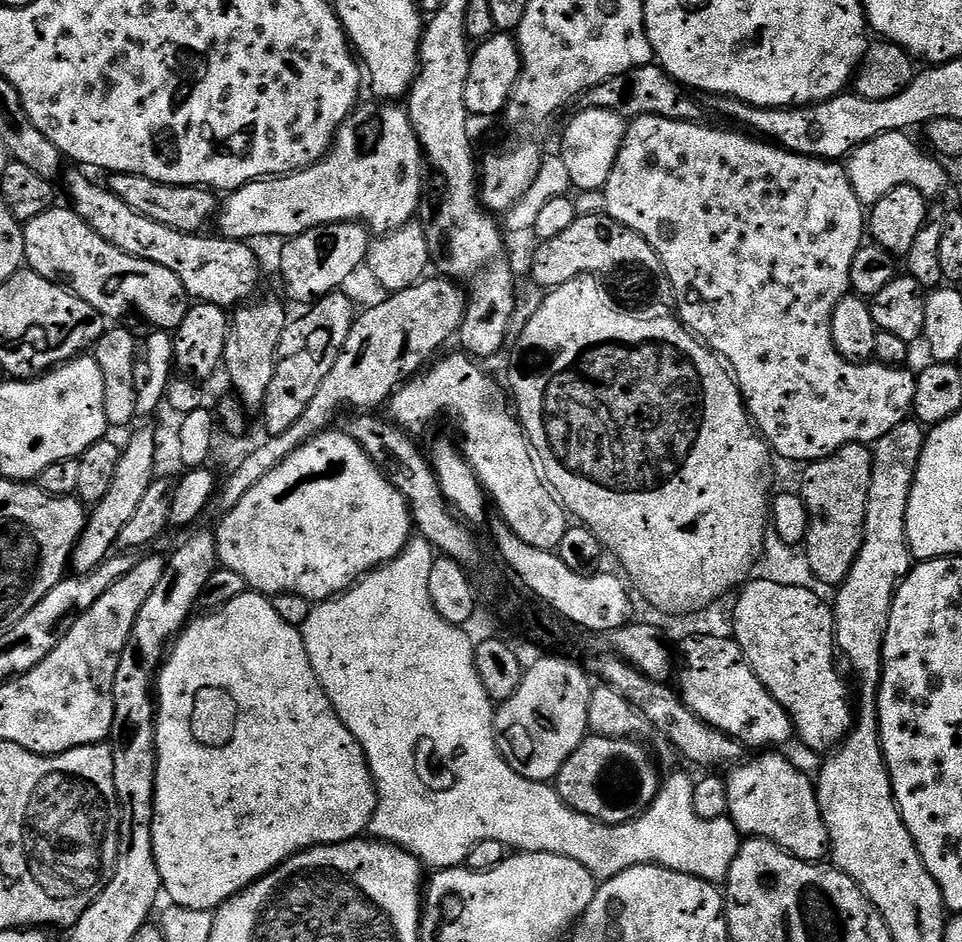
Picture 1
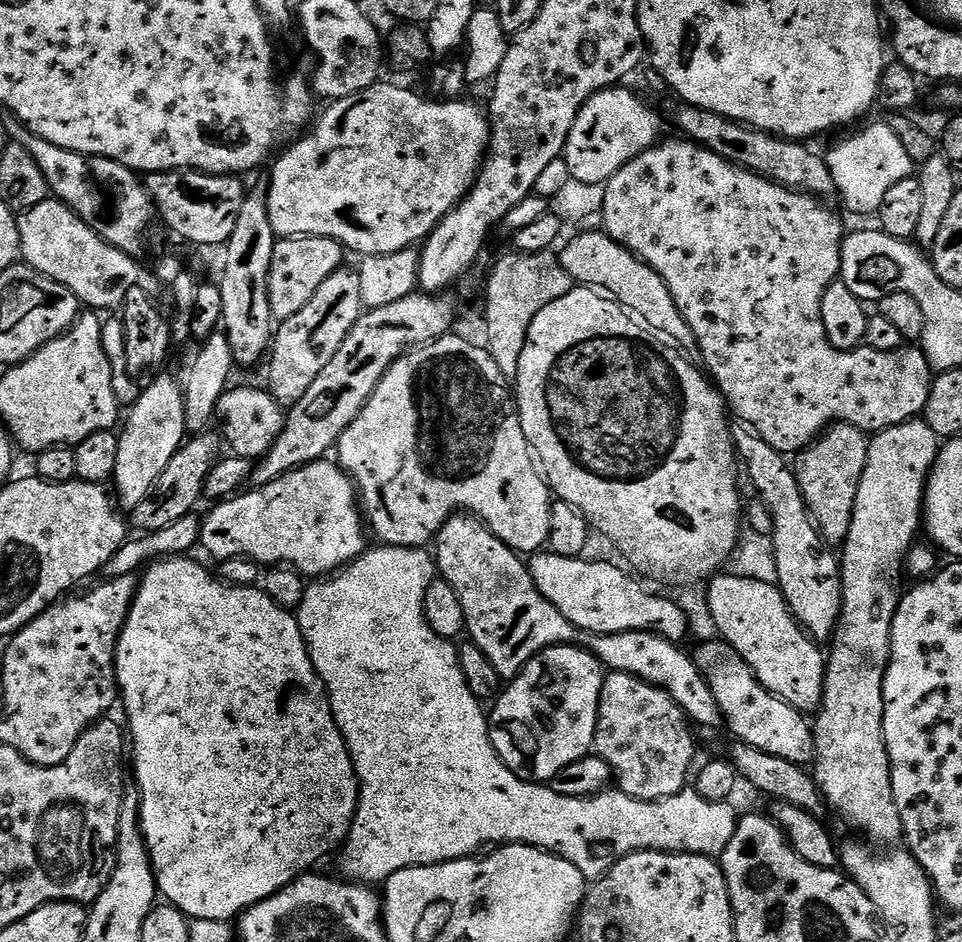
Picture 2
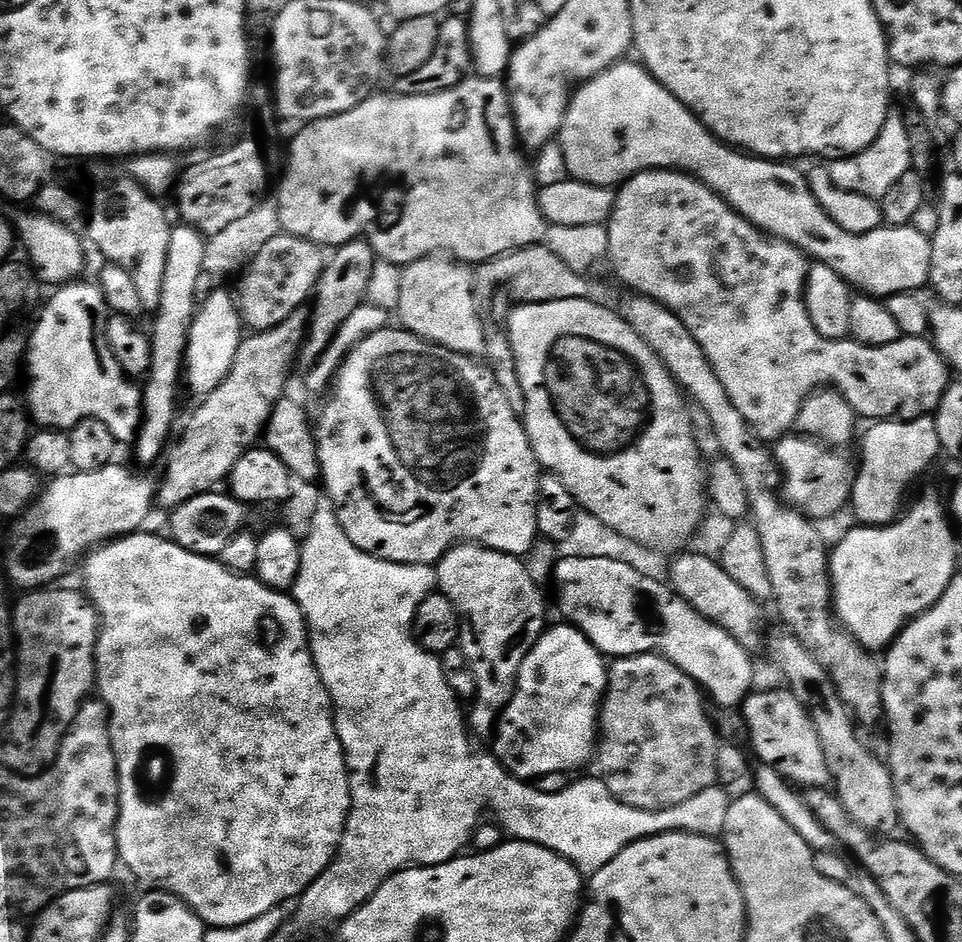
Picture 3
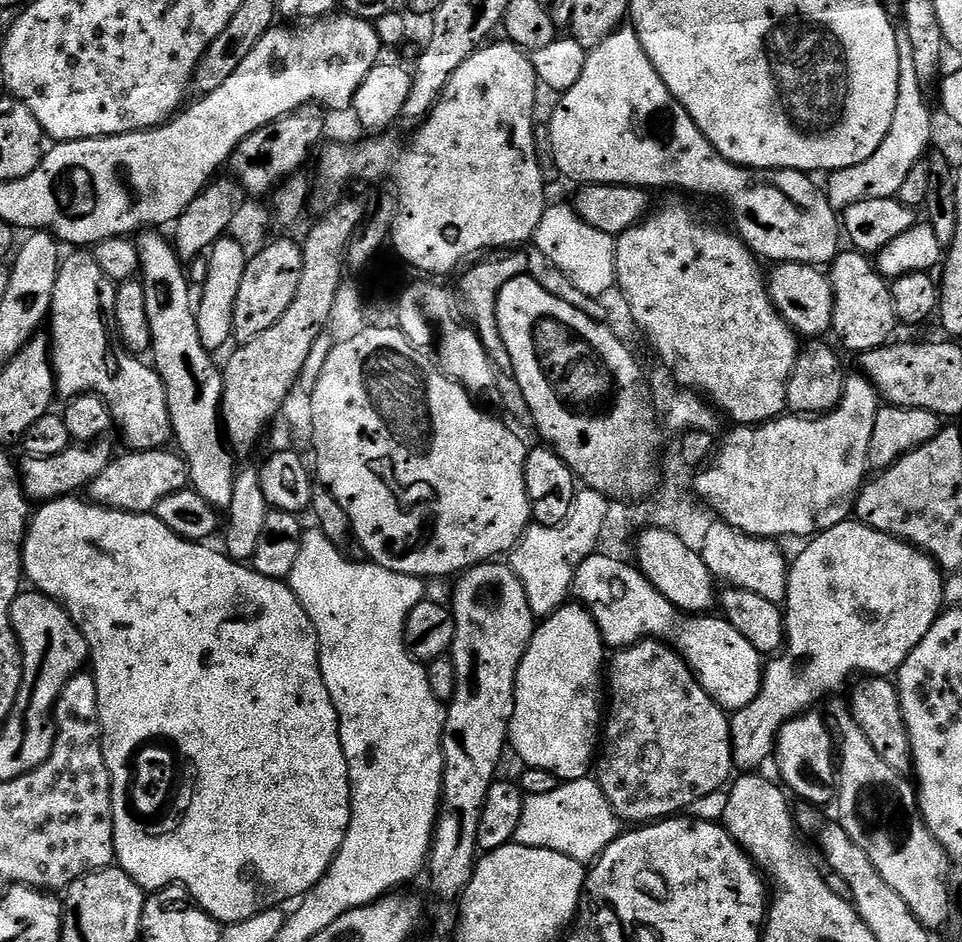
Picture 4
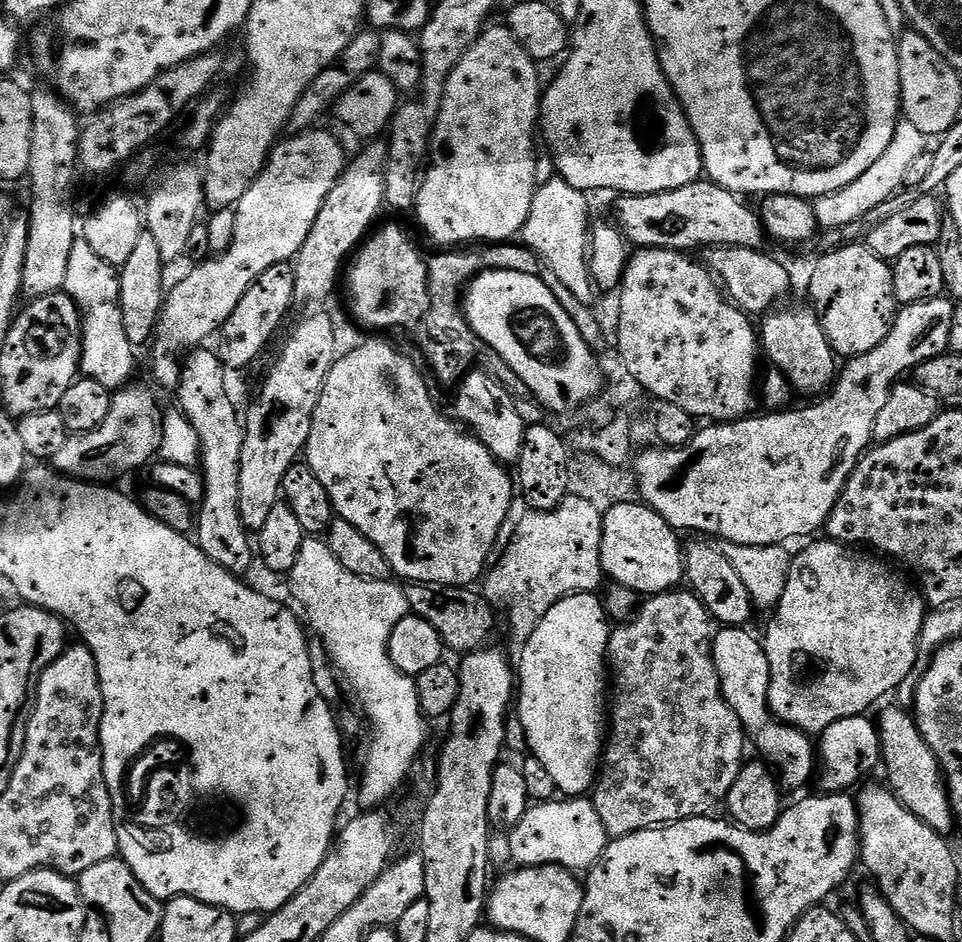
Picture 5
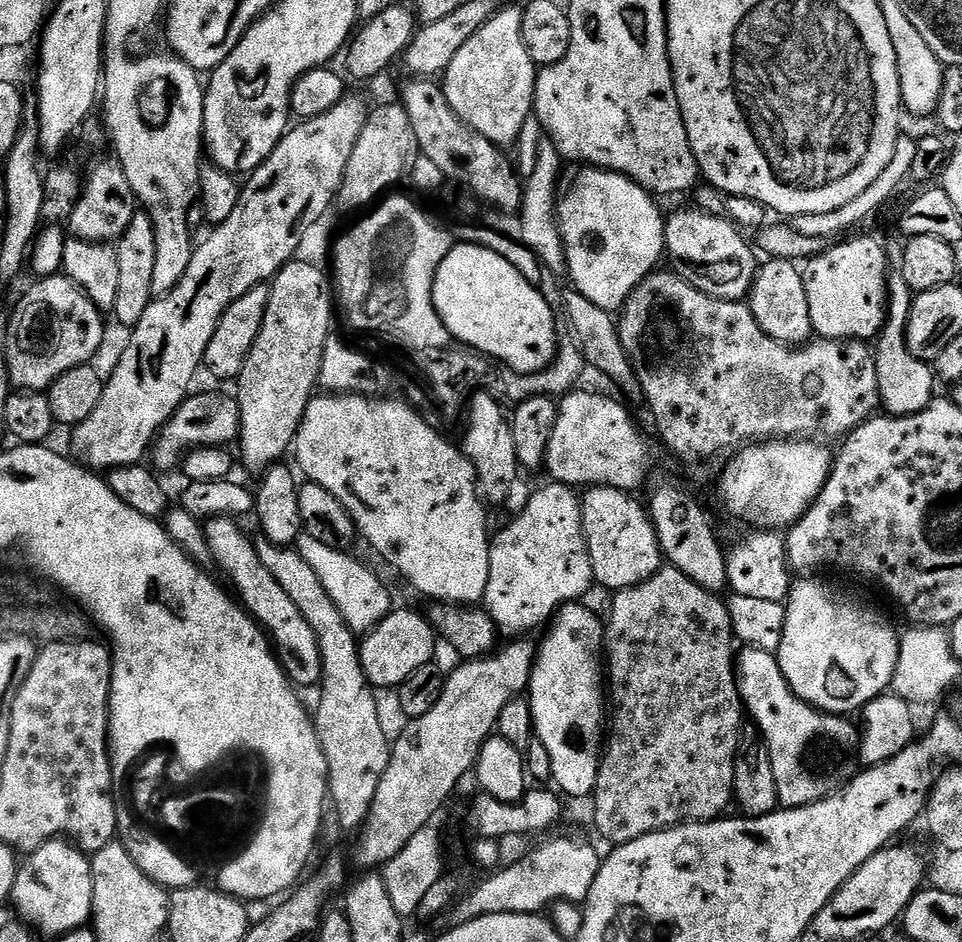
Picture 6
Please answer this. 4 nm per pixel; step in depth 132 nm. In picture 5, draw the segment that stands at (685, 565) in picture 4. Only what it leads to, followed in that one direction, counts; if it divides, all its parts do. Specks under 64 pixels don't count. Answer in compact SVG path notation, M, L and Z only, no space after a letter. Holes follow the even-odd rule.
M616 502L612 509L604 512L602 522L602 566L605 577L609 581L622 584L631 592L643 594L645 597L655 596L658 592L667 592L675 589L676 584L685 579L684 575L684 548L678 537L677 529L668 525L666 518L658 514L643 502L621 503Z

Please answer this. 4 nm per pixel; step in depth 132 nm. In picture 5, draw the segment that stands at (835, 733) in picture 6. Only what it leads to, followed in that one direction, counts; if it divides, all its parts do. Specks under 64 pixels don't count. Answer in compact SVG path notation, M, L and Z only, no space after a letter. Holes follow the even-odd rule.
M724 626L715 633L712 657L718 670L722 694L744 724L751 747L753 744L765 756L761 757L778 773L779 783L785 789L800 788L811 778L812 767L817 767L818 752L809 733L792 728L773 716L768 705L770 662L764 653L763 643L757 637L755 640L748 630L744 626Z

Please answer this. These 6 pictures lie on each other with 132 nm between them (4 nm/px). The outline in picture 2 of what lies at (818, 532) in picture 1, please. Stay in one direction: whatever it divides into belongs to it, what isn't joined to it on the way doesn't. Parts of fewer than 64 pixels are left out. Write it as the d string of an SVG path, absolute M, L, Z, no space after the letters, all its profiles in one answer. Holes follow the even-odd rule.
M834 424L825 428L813 444L795 453L796 481L825 545L843 545L848 536L850 522L854 518L858 486L862 482L862 470L866 470L869 439L869 433L863 432L858 426Z

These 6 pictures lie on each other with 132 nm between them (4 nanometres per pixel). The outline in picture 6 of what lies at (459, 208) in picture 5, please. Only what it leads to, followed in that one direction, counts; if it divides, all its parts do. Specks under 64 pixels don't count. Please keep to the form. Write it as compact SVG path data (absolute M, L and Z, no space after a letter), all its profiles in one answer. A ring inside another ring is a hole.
M501 7L499 12L493 14L458 50L458 55L454 57L454 62L442 73L442 87L454 114L458 114L460 120L465 120L476 132L480 132L490 142L498 146L504 144L515 145L520 138L520 132L526 126L526 122L533 115L534 105L536 102L536 74L538 66L526 54L526 42L522 42L522 16L523 7L508 8Z

